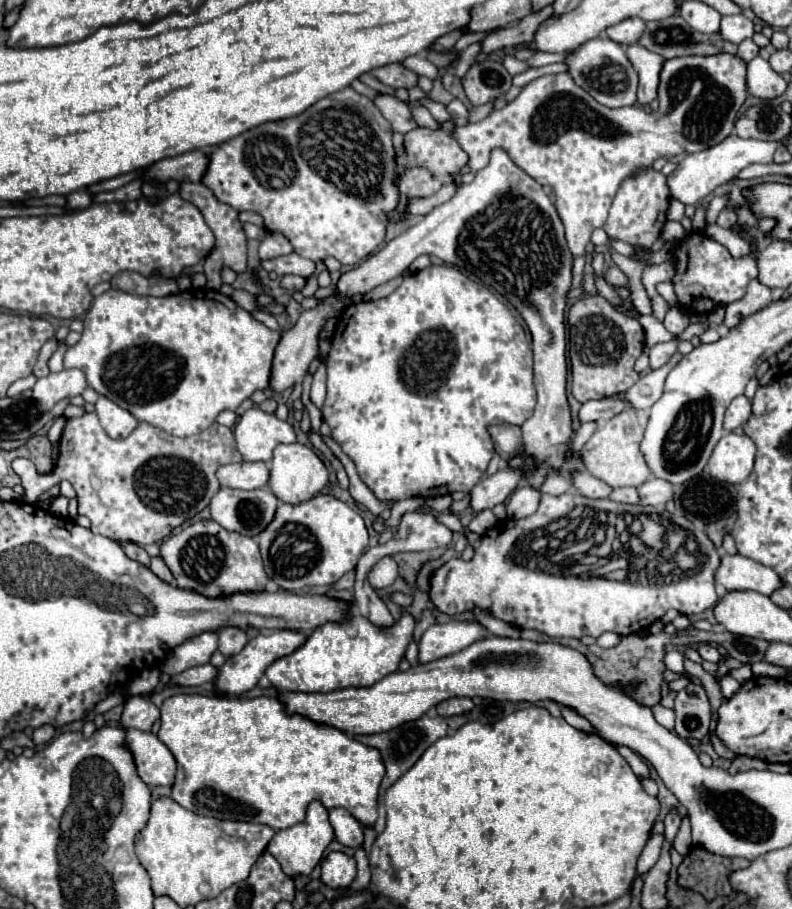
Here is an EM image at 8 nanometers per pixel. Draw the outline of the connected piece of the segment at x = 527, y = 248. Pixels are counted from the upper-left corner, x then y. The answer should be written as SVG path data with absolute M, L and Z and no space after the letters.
M494 149L490 153L490 163L476 173L476 179L468 185L458 183L456 193L446 203L434 207L420 223L412 225L408 231L394 237L386 247L382 247L378 253L370 255L362 265L356 269L344 273L338 281L338 295L328 297L324 303L320 303L316 309L304 311L298 319L298 323L284 331L280 337L280 343L276 345L274 361L272 361L272 373L270 373L270 389L276 393L286 391L294 383L302 383L312 359L318 357L318 333L322 325L336 313L340 313L356 293L368 293L370 289L398 277L404 273L410 263L418 255L434 255L446 265L458 267L464 273L476 275L482 283L488 287L494 287L508 303L512 303L522 319L526 321L530 333L532 333L532 351L534 351L534 385L538 391L538 401L534 415L522 425L522 441L524 441L524 455L534 455L540 461L540 467L530 471L526 477L532 487L540 487L546 479L546 475L554 469L582 469L580 453L576 453L572 459L564 459L566 449L570 447L572 437L572 425L570 425L570 407L566 401L566 327L564 327L564 305L566 305L566 293L570 291L570 279L572 279L572 255L568 249L568 243L564 239L564 227L556 213L556 207L552 205L550 197L544 193L542 185L536 183L530 175L526 175L502 149Z

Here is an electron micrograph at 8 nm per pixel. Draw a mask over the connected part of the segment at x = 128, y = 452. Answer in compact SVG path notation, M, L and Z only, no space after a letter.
M84 413L82 417L68 419L62 439L60 439L60 455L56 461L56 467L40 475L30 459L14 459L12 469L22 479L24 487L24 503L34 505L40 495L44 495L48 489L58 485L60 481L70 481L78 493L78 515L84 515L92 521L92 531L98 535L104 535L118 543L136 543L136 545L148 545L158 543L174 527L180 527L186 519L198 515L210 499L218 493L220 485L216 479L216 469L226 463L241 463L244 461L238 453L238 443L234 441L234 433L230 427L214 423L206 431L194 437L172 437L160 431L158 427L152 427L148 423L140 423L126 439L112 439L106 435L106 431L100 427L96 413Z

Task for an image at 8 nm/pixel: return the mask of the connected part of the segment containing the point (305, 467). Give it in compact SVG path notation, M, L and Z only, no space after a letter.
M290 443L290 445L278 445L274 449L268 485L282 503L290 503L290 505L304 503L304 501L312 499L316 493L320 493L320 489L326 483L328 483L328 469L310 447L306 447L302 443Z

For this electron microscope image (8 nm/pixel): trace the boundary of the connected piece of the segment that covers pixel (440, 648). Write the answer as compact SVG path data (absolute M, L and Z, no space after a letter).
M448 621L432 625L420 639L420 663L430 663L454 655L472 643L484 639L488 629L478 621Z

